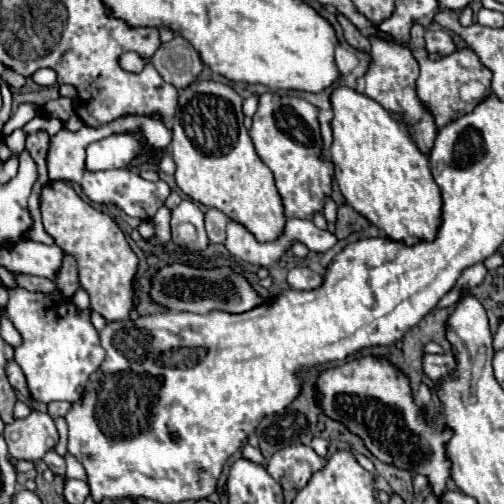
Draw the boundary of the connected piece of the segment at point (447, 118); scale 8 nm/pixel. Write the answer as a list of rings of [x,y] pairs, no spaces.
[[[414,23],[410,35],[408,47],[414,53],[414,57],[418,59],[418,63],[420,63],[420,77],[416,81],[418,99],[422,101],[422,105],[426,107],[426,111],[432,113],[436,127],[442,129],[444,125],[460,119],[460,115],[468,115],[474,109],[474,105],[464,103],[460,99],[460,87],[464,83],[468,83],[468,81],[474,81],[474,79],[480,81],[480,83],[484,83],[484,87],[490,87],[492,71],[480,63],[480,57],[470,47],[456,49],[452,55],[444,55],[444,57],[432,61],[432,59],[428,59],[428,53],[424,49],[424,37],[422,37],[424,35],[424,27],[418,23]]]

